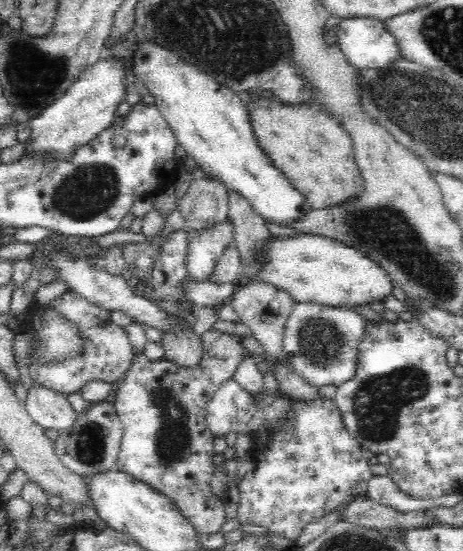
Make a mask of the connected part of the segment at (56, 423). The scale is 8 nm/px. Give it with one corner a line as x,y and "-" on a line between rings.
31,386
25,400
28,415
45,430
62,432
76,421
75,409
66,396
51,390

